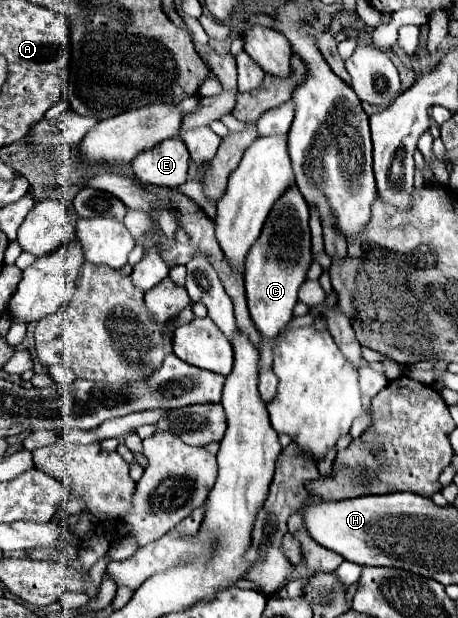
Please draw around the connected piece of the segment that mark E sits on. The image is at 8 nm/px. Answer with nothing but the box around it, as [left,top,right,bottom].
[132,138,190,188]

